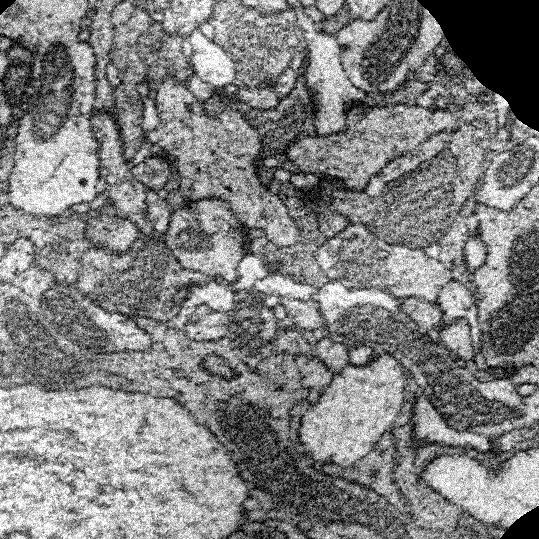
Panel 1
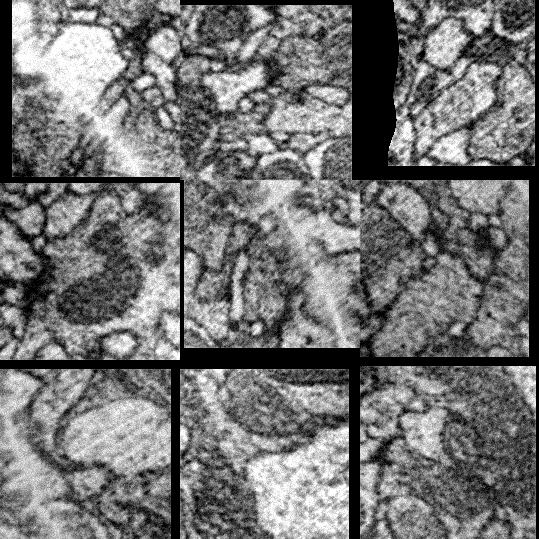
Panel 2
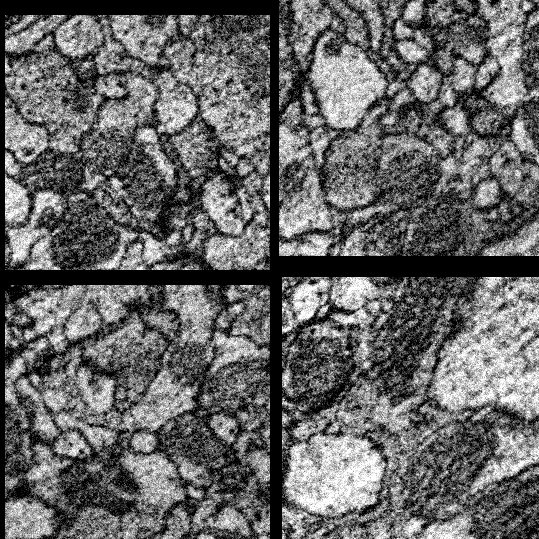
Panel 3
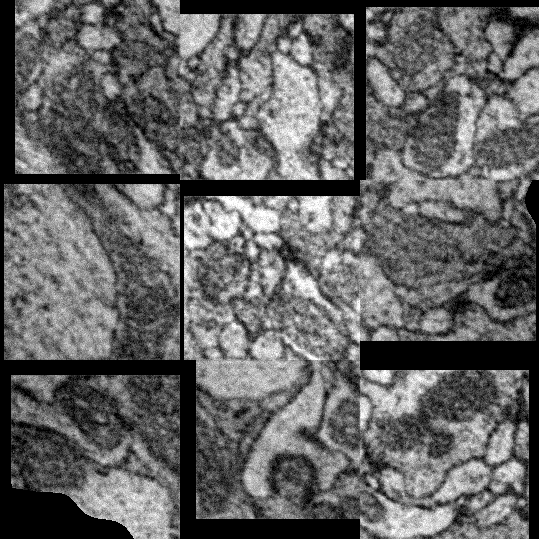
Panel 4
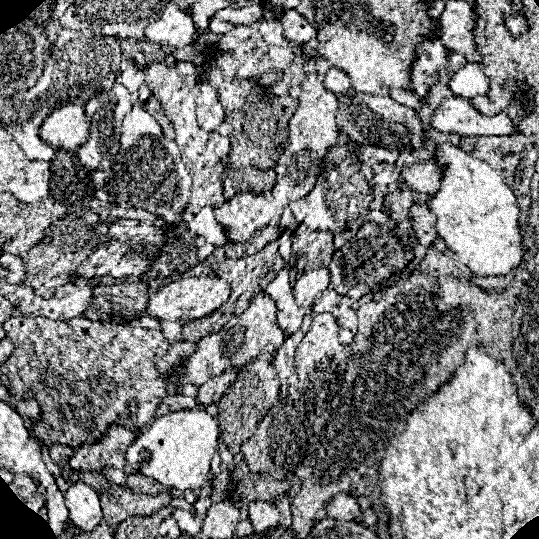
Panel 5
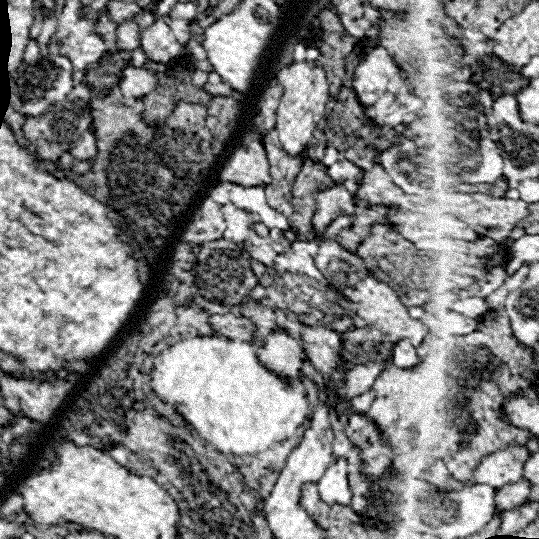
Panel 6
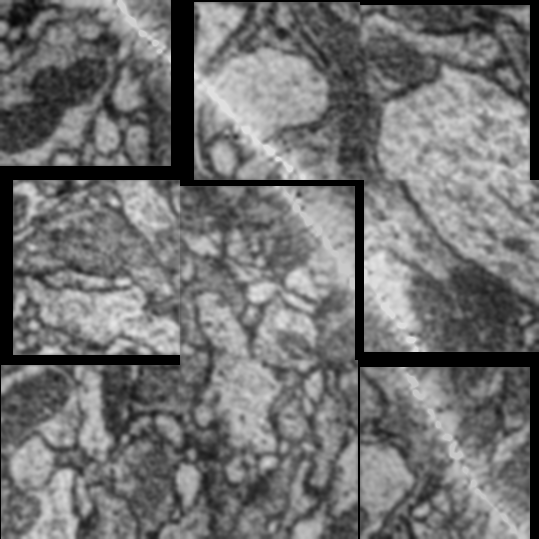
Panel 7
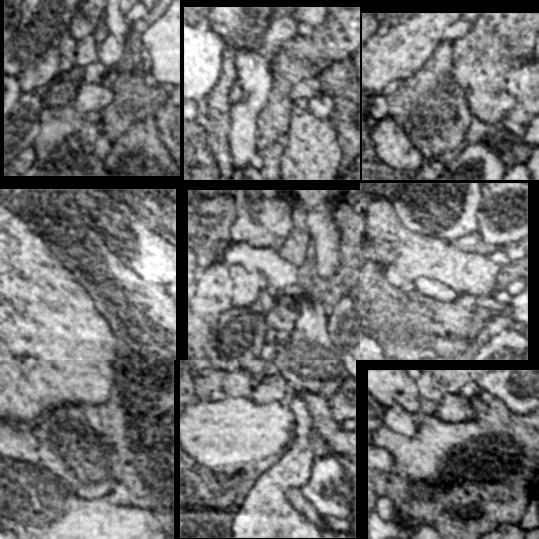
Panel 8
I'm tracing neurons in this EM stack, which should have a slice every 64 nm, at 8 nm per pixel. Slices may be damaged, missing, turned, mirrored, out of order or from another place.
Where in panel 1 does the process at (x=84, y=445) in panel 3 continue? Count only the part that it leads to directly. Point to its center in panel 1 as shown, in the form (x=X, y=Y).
(x=475, y=252)

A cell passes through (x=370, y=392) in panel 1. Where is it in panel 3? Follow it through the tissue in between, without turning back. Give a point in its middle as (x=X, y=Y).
(x=328, y=475)

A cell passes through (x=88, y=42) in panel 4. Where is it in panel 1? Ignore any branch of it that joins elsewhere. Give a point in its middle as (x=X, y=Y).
(x=19, y=255)

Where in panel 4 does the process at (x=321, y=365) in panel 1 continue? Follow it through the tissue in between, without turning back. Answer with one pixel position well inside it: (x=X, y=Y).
(x=234, y=339)

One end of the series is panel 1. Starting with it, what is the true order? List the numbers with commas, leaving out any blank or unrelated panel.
1, 7, 4, 8, 2, 6, 5, 3

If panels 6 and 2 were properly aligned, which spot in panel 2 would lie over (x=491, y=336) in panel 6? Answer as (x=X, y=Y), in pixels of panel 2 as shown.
(x=89, y=329)

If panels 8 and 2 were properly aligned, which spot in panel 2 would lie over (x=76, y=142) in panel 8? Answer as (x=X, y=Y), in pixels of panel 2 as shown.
(x=520, y=513)

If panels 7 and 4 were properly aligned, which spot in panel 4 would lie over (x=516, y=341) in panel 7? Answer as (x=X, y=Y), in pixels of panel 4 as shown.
(x=46, y=89)

